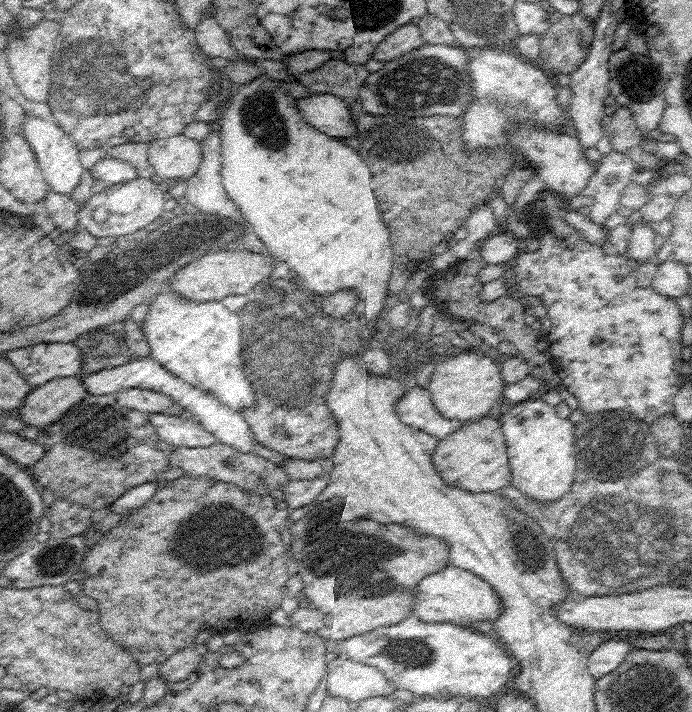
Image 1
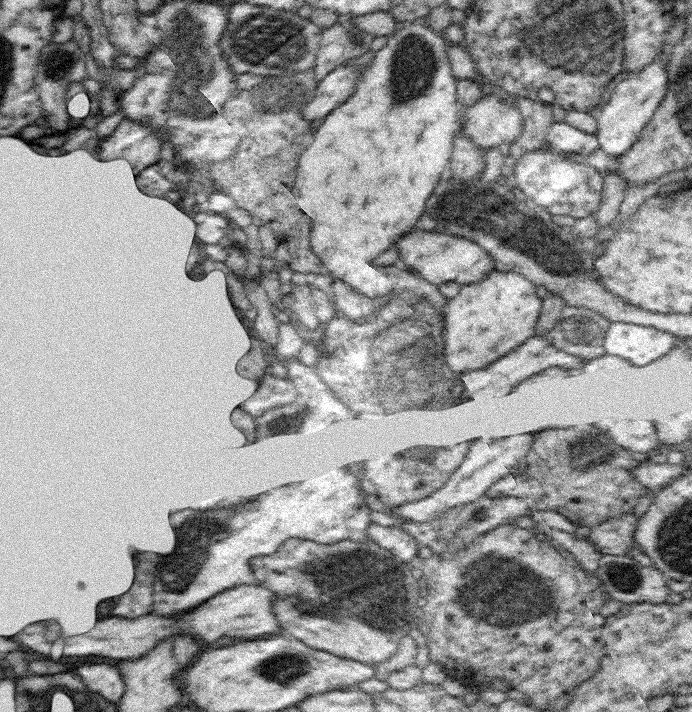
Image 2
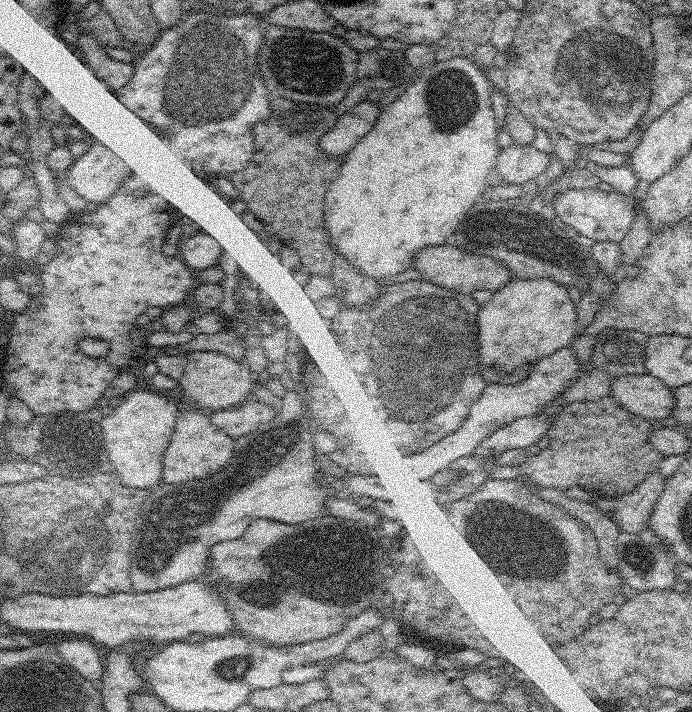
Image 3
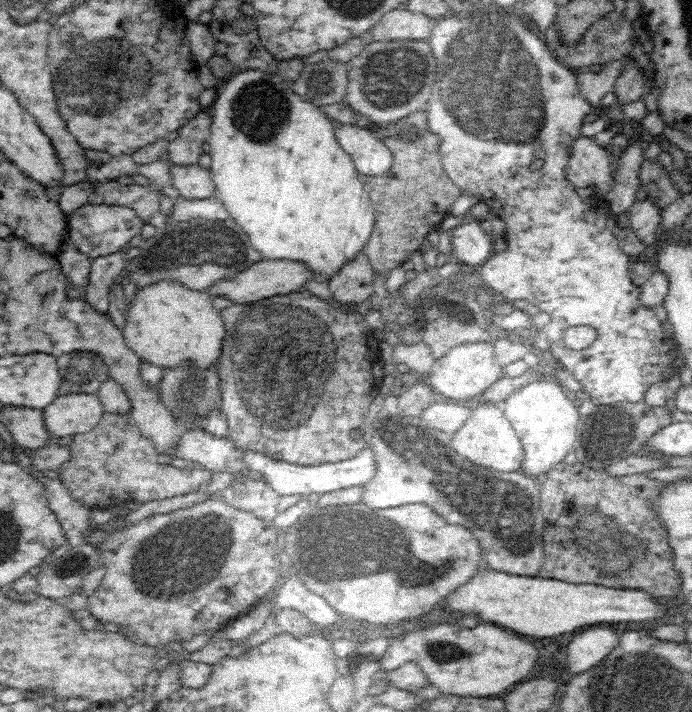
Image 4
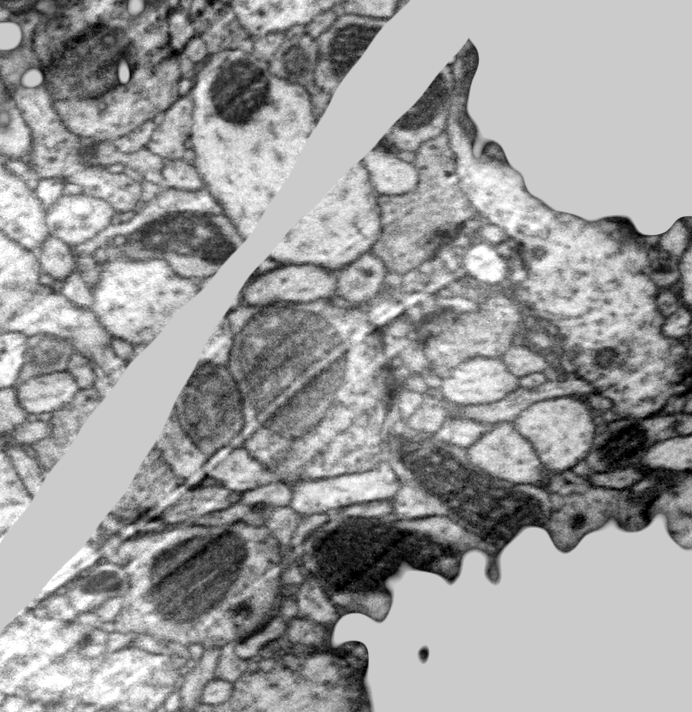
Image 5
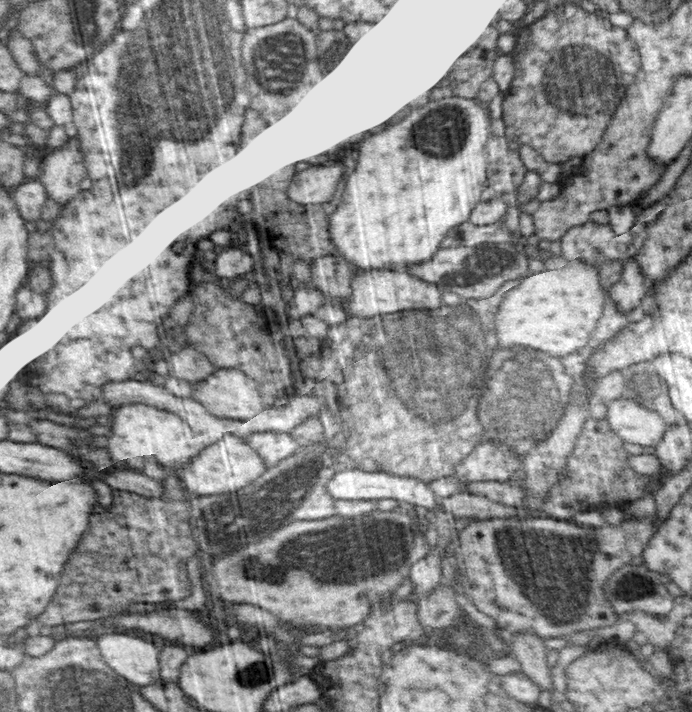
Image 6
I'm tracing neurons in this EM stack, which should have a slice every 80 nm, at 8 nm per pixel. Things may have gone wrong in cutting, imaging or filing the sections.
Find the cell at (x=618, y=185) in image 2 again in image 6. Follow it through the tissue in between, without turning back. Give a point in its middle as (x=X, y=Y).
(x=627, y=294)

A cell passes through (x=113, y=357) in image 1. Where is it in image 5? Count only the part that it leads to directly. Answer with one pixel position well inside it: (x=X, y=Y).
(x=45, y=354)

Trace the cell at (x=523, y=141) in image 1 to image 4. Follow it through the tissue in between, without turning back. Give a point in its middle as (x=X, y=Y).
(x=588, y=165)

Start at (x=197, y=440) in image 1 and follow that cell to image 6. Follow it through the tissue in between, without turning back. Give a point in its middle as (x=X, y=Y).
(x=491, y=462)

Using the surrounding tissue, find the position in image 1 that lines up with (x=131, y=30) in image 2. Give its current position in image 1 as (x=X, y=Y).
(x=567, y=46)

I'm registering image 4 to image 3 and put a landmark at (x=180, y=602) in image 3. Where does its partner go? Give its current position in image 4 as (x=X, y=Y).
(x=492, y=586)

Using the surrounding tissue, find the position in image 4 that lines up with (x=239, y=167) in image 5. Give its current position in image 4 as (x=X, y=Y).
(x=254, y=179)

